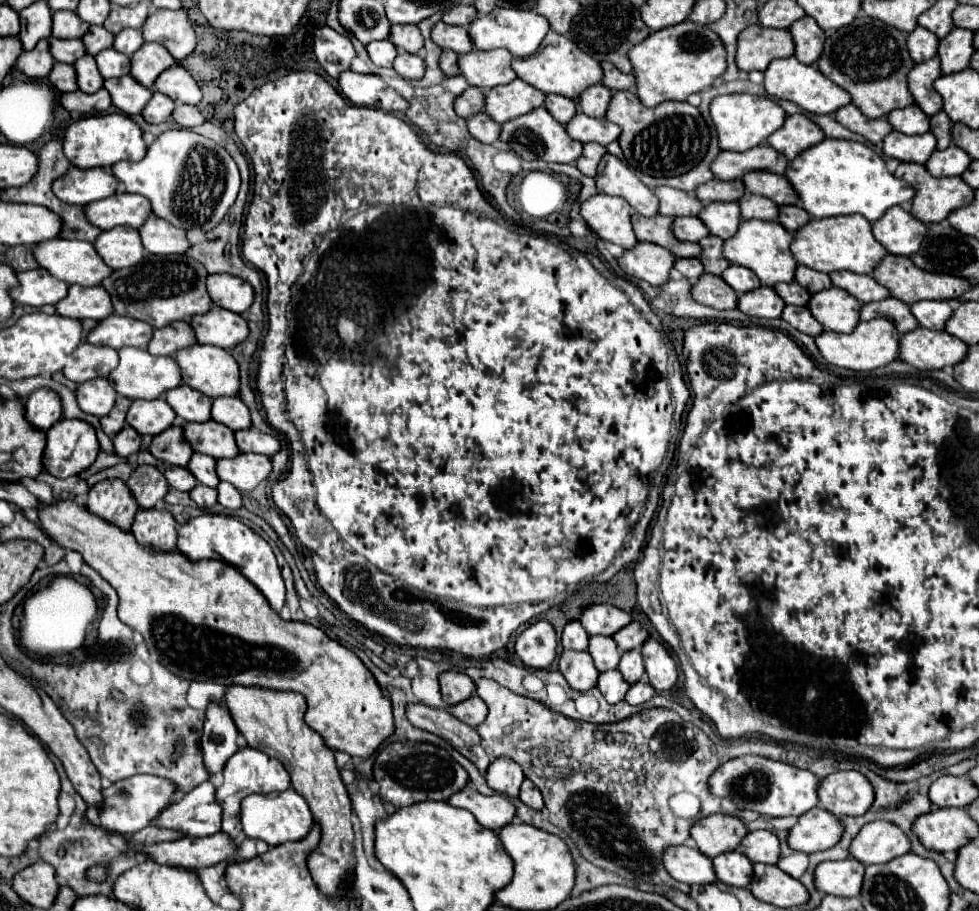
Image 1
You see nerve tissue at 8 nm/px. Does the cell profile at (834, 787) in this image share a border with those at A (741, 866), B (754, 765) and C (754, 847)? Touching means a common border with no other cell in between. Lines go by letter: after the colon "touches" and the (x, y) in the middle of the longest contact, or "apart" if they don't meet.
A: apart
B: touches (817, 793)
C: apart

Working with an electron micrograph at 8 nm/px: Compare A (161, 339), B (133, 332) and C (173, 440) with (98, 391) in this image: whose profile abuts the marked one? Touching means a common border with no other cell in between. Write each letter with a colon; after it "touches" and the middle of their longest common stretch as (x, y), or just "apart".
A: apart
B: apart
C: apart

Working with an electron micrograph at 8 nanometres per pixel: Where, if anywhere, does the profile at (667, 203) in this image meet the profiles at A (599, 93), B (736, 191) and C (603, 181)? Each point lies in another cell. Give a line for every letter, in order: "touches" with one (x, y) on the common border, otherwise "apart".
A: apart
B: touches (699, 199)
C: touches (657, 200)

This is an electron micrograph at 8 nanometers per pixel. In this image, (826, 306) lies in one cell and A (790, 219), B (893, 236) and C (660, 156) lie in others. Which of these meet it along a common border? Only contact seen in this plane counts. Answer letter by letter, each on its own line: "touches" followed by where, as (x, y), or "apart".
A: apart
B: apart
C: apart

